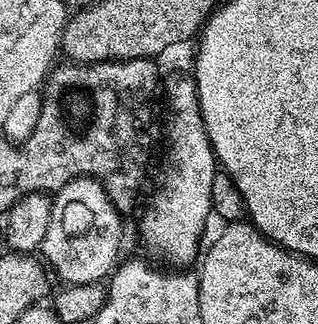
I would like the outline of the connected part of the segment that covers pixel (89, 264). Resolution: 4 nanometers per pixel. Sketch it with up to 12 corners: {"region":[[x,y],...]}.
{"region":[[98,180],[54,194],[39,255],[65,285],[121,259],[122,213]]}

